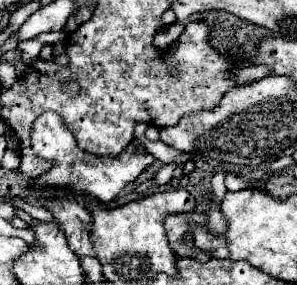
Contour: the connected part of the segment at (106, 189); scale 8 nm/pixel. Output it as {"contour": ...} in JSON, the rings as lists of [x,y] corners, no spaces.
{"contour":[[[43,113],[35,123],[31,131],[31,147],[35,154],[41,158],[52,160],[53,165],[47,173],[43,173],[35,183],[39,187],[53,187],[53,189],[73,189],[75,193],[87,193],[101,203],[109,203],[115,199],[115,195],[131,181],[135,181],[149,165],[153,165],[155,157],[147,151],[137,151],[135,145],[127,145],[119,157],[97,157],[91,153],[83,153],[71,131],[63,125],[63,119],[57,113]]]}

